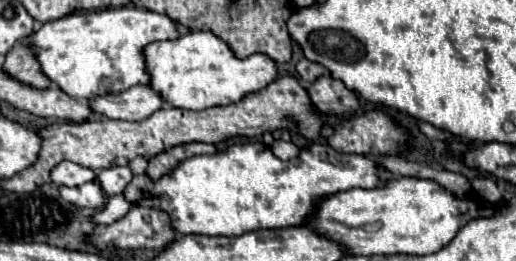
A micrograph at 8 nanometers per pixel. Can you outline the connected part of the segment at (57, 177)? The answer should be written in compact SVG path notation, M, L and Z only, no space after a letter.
M62 161L52 171L52 183L56 185L84 185L88 181L94 181L94 177L96 173L92 169L72 161Z

